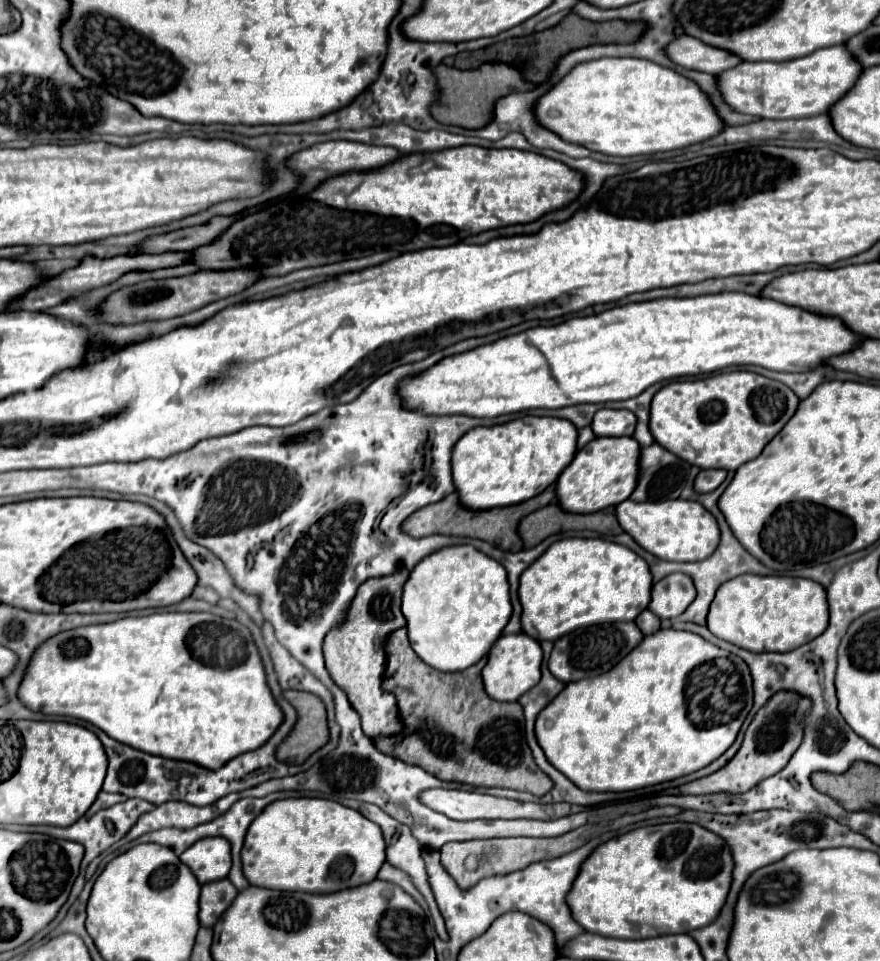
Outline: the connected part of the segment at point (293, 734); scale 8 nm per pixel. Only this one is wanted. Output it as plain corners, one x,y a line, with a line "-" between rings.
285,690
283,698
297,710
297,722
279,744
275,756
285,764
303,764
329,740
325,706
317,696
299,690

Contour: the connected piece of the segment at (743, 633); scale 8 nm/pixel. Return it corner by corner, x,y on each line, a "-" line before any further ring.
743,574
717,590
707,616
707,628
721,640
741,646
749,652
789,652
829,626
829,604
825,588
807,578
757,576

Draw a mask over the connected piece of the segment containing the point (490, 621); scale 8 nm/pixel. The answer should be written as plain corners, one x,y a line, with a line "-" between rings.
473,546
443,548
419,564
403,588
403,616
407,618
407,632
411,648
417,656
439,672
463,672
487,656
491,644
499,640
503,628
511,618
513,606
509,600
509,582
505,568
493,558
481,554

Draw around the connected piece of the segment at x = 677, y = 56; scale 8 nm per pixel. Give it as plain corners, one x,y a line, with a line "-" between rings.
679,36
677,40
673,40
667,46
667,56
683,68
691,68
707,74
725,72
727,68
735,68
735,64
743,62
733,52
703,44
693,36

